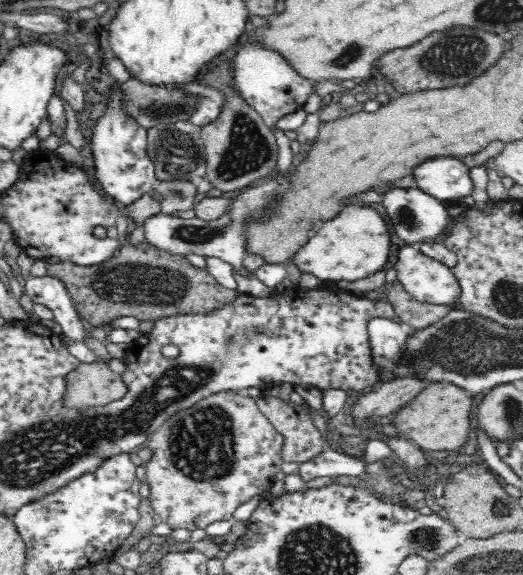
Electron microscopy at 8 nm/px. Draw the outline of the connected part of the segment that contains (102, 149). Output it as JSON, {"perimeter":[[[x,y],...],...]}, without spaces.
{"perimeter":[[[110,76],[110,79],[112,79],[109,83],[106,83],[106,88],[104,90],[105,94],[105,101],[106,101],[106,111],[100,115],[98,119],[96,119],[96,126],[93,129],[92,133],[92,141],[87,145],[87,147],[92,148],[92,153],[94,156],[95,161],[95,171],[96,171],[96,179],[99,179],[98,183],[100,183],[100,187],[102,187],[103,191],[105,192],[105,195],[109,195],[112,197],[113,201],[116,201],[118,205],[120,205],[122,208],[130,205],[131,203],[134,203],[136,199],[140,199],[142,197],[142,194],[149,193],[154,189],[155,184],[157,183],[157,177],[155,174],[154,169],[154,162],[150,160],[149,153],[147,152],[147,130],[145,127],[142,127],[131,115],[128,115],[125,110],[125,93],[123,93],[123,89],[119,87],[121,83],[118,83],[115,79],[113,79]]]}

